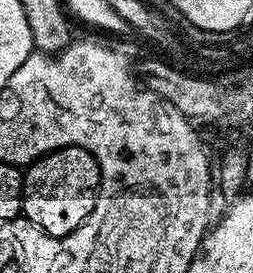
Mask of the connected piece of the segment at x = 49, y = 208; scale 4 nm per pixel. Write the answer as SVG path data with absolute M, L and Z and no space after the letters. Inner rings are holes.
M79 144L59 146L39 160L32 161L23 173L24 207L22 216L51 236L65 236L94 210L100 193L100 167L95 158Z

